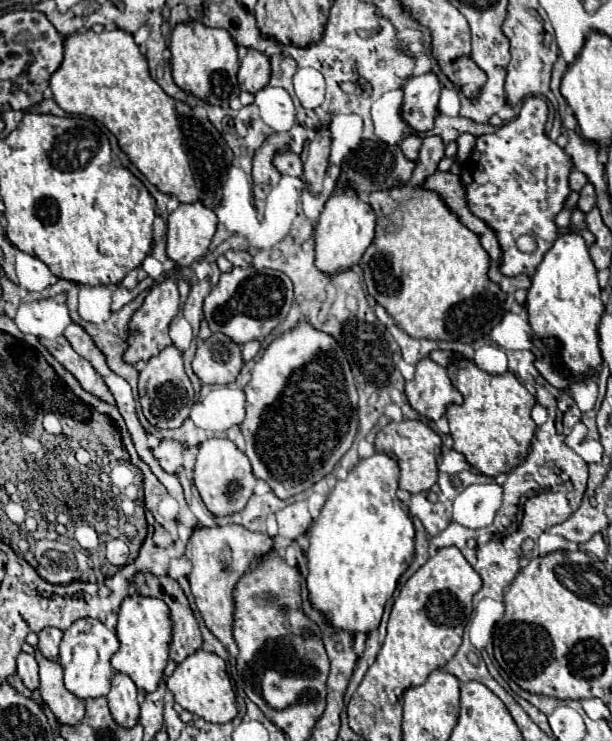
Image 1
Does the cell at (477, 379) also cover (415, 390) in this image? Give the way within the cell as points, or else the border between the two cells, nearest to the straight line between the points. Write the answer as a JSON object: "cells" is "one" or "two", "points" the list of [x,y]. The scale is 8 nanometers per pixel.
{"cells":"two","points":[[446,368],[453,386],[459,390],[463,397],[463,403],[461,405],[451,404],[447,408],[446,415]]}

